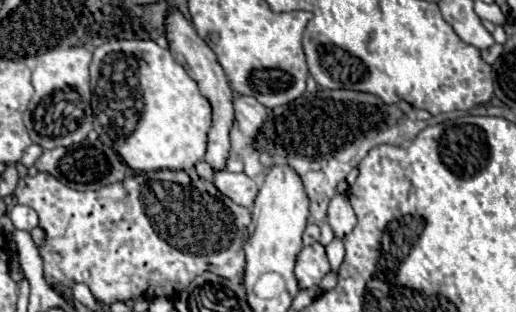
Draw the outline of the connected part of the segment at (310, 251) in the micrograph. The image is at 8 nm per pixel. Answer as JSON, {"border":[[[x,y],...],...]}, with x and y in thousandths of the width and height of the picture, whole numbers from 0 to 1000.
{"border":[[[620,776],[585,795],[574,821],[574,897],[581,923],[601,923],[620,910],[620,897],[640,872],[640,846]]]}

